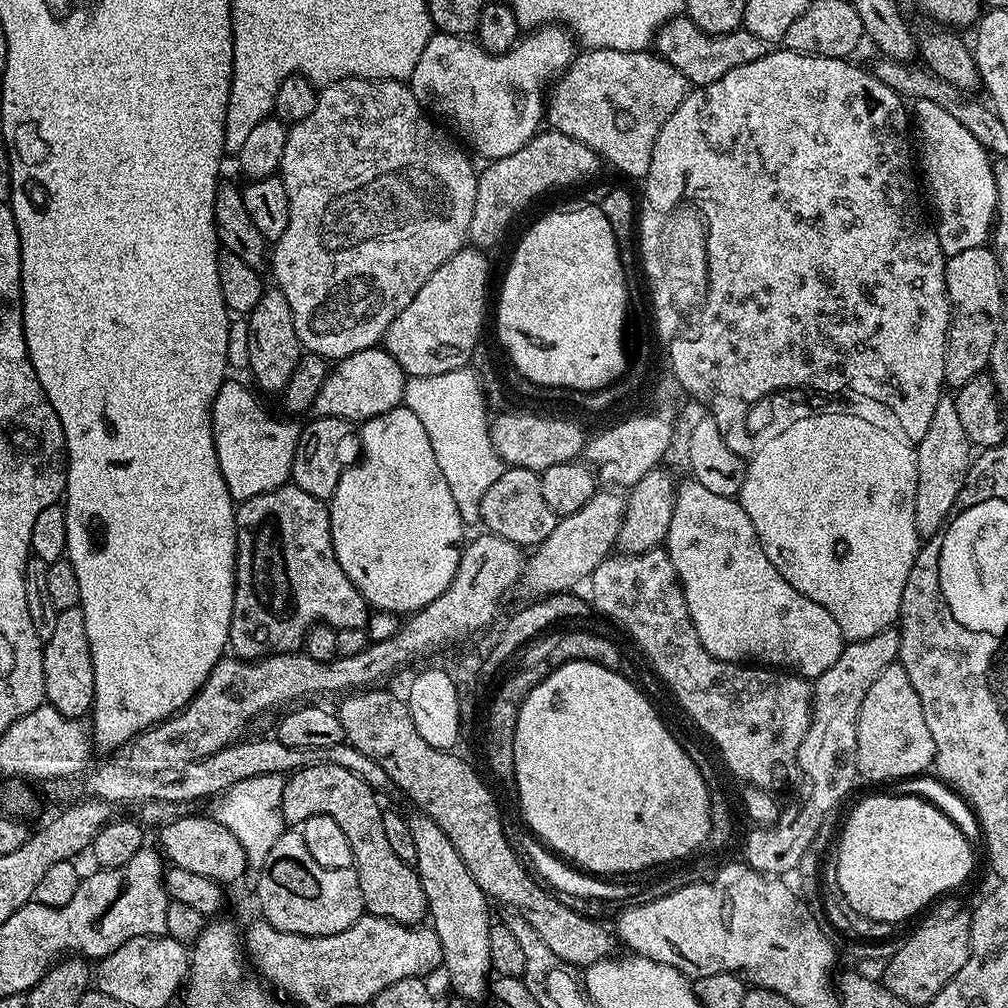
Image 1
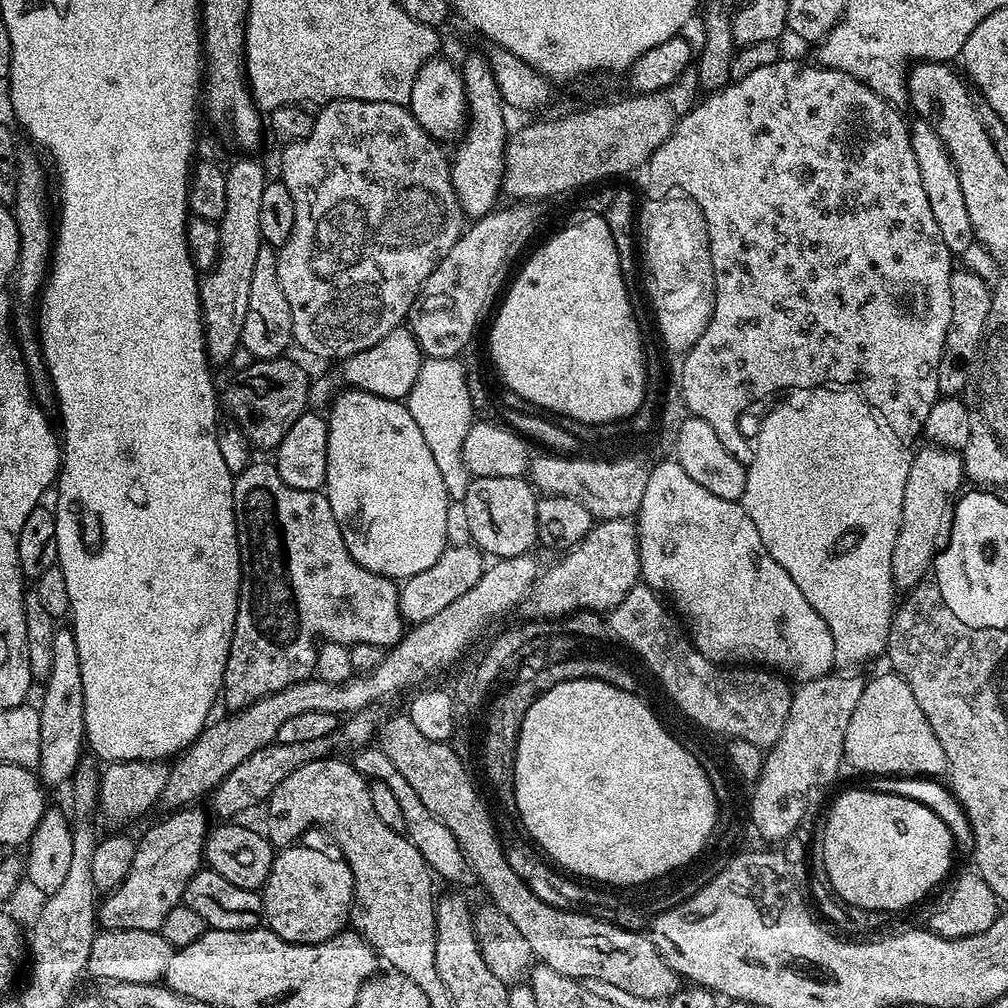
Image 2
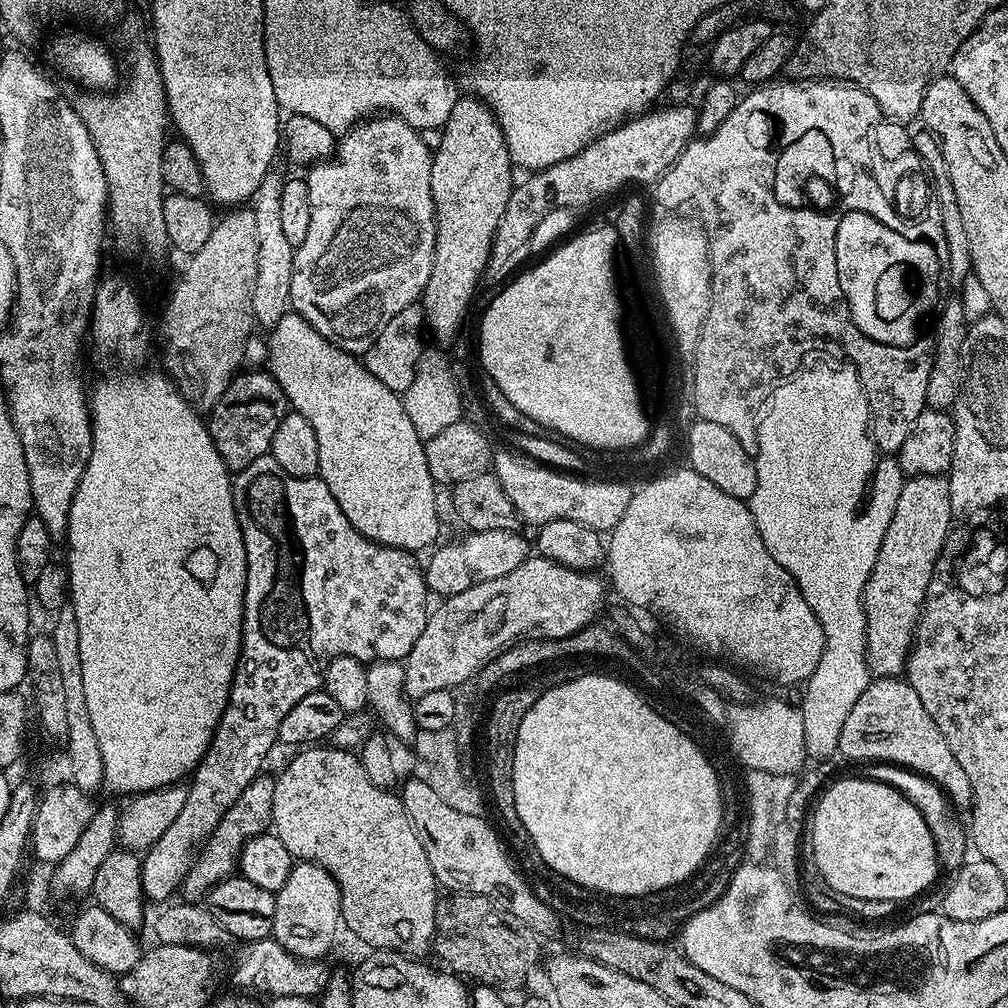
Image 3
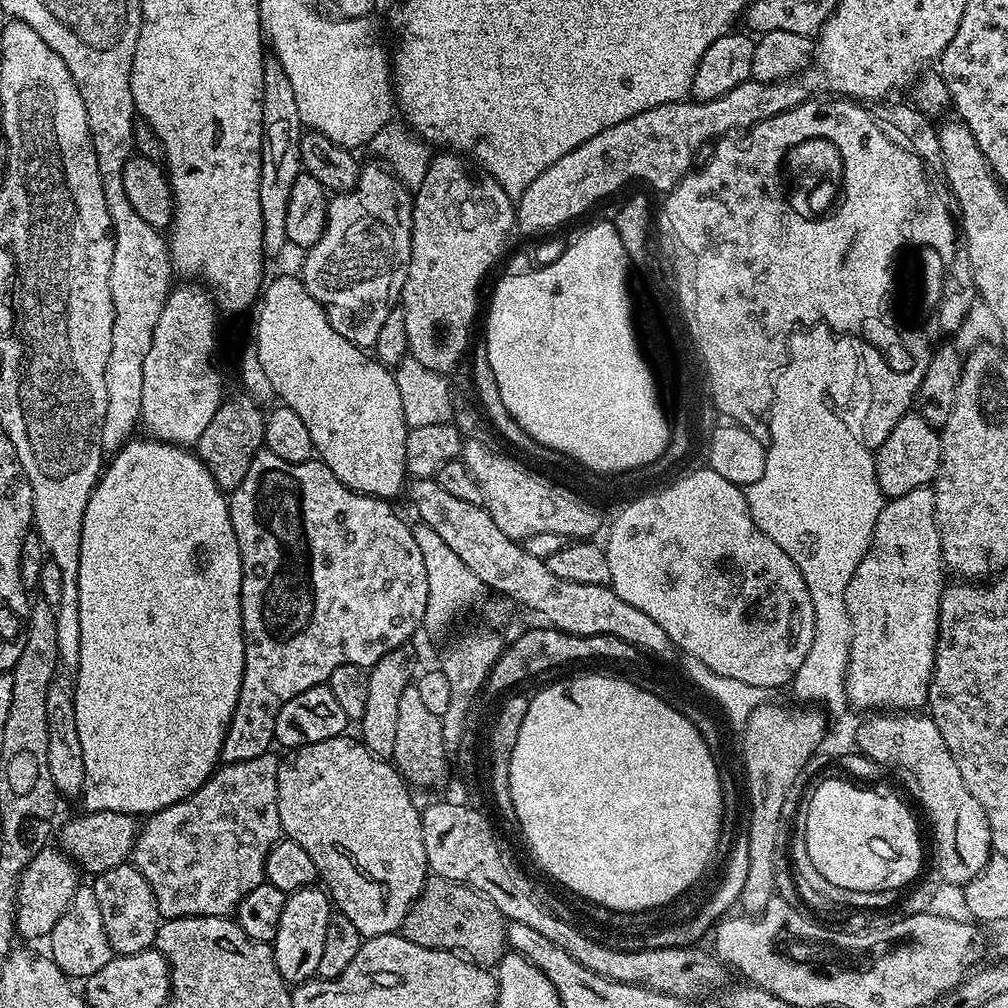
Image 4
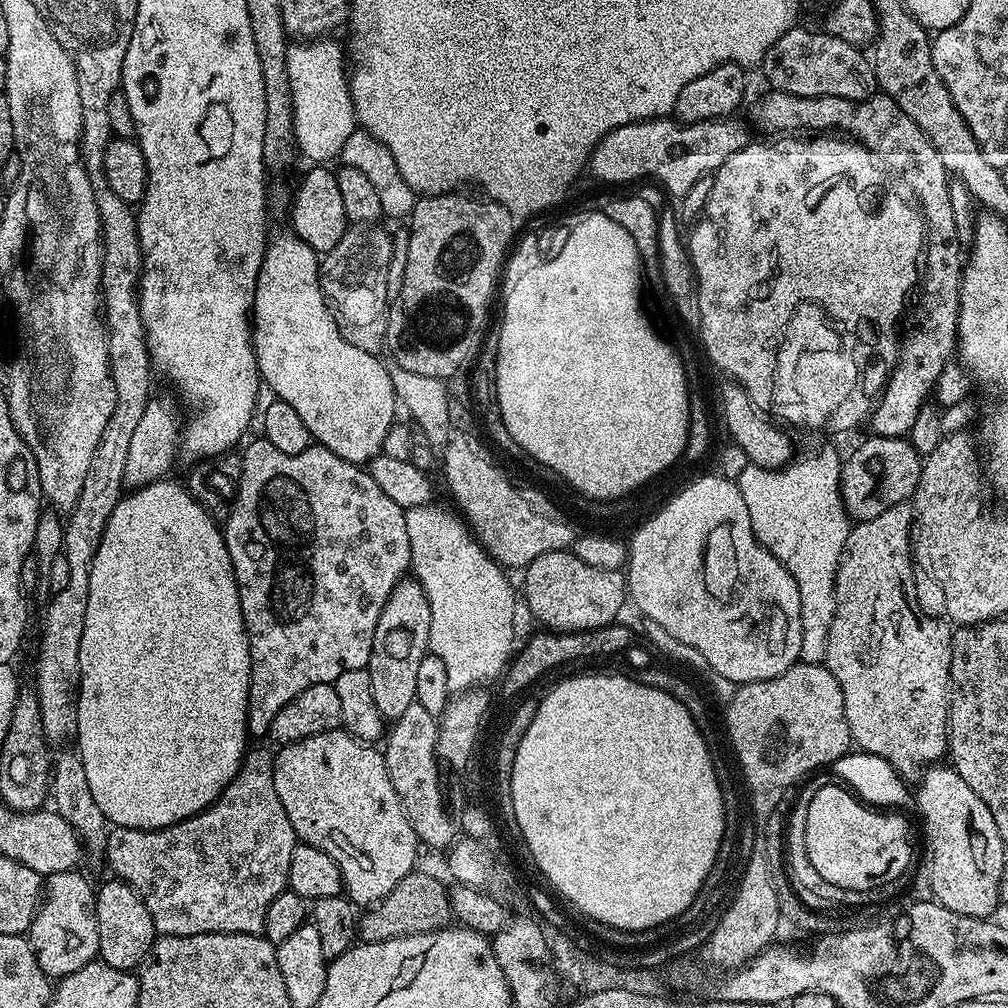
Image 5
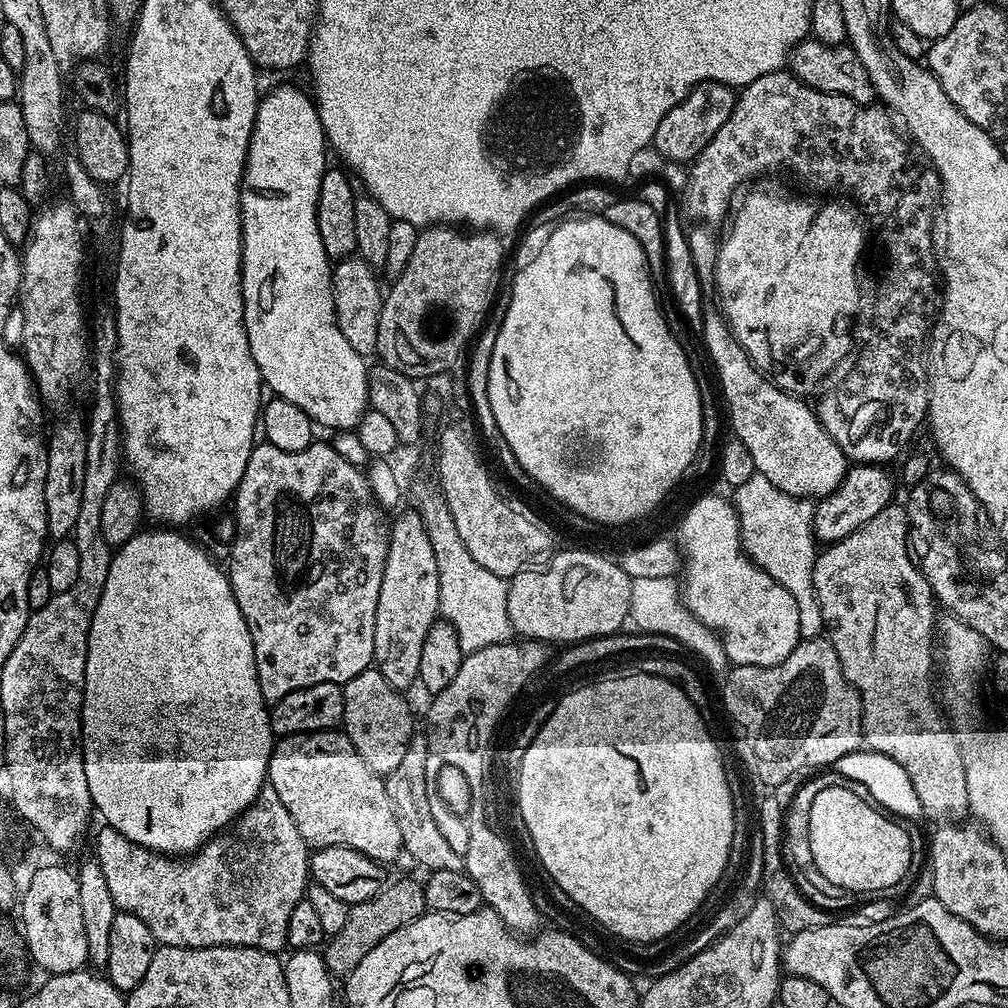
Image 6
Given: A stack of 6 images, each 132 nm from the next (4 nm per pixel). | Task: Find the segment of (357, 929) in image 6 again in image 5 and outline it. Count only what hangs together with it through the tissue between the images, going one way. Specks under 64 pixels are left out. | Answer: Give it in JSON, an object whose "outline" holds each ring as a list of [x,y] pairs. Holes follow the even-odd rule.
{"outline":[[[413,870],[386,898],[371,905],[368,913],[361,915],[358,920],[358,936],[363,943],[373,944],[383,940],[393,940],[399,936],[413,936],[436,932],[439,928],[449,927],[452,917],[452,907],[448,897],[449,889],[436,876],[428,872]]]}

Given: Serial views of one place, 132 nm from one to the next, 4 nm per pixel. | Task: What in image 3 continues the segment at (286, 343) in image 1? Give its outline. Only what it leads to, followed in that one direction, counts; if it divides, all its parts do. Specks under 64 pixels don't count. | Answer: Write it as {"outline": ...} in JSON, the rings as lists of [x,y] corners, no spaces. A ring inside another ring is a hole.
{"outline":[[[269,174],[262,178],[262,186],[253,194],[250,207],[258,229],[258,279],[254,282],[254,306],[252,318],[265,330],[275,328],[276,323],[290,310],[290,278],[292,277],[292,254],[294,246],[286,242],[286,233],[282,226],[282,186],[283,175]]]}

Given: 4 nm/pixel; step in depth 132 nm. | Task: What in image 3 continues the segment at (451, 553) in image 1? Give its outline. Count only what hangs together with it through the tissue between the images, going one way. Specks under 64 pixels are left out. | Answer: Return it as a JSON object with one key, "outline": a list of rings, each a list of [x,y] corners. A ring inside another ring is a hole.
{"outline":[[[289,310],[269,336],[272,337],[268,340],[267,367],[278,386],[282,386],[291,411],[302,414],[314,426],[314,438],[318,438],[318,475],[330,486],[330,494],[342,506],[342,514],[350,518],[367,540],[385,548],[403,548],[416,554],[427,544],[435,545],[436,535],[442,529],[434,502],[437,483],[432,479],[430,466],[426,466],[425,441],[414,430],[403,399],[372,374],[363,359],[331,344],[295,310]]]}

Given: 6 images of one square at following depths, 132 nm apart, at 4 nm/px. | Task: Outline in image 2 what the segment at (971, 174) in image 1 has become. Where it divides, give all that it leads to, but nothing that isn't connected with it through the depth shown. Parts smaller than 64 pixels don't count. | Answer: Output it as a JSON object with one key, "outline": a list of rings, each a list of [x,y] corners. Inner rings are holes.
{"outline":[[[923,118],[913,121],[910,124],[912,149],[918,162],[918,170],[922,174],[922,186],[926,186],[926,198],[930,198],[934,222],[938,222],[942,242],[946,242],[949,252],[959,254],[968,247],[973,247],[974,237],[970,226],[970,214],[966,214],[966,202],[962,198],[962,186],[958,186],[958,174],[954,170],[951,158],[948,157],[948,151],[944,149],[944,143],[928,125],[928,121]]]}

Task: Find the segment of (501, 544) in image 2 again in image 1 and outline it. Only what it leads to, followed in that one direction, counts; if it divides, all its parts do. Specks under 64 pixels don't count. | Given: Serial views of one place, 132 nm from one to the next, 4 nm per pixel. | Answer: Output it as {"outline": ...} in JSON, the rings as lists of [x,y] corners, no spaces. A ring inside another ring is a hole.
{"outline":[[[505,467],[499,478],[482,494],[480,503],[480,524],[491,535],[504,538],[506,542],[514,542],[521,550],[535,549],[536,545],[550,538],[550,530],[554,530],[558,517],[546,506],[546,498],[542,498],[542,482],[539,472],[531,472],[525,468]]]}

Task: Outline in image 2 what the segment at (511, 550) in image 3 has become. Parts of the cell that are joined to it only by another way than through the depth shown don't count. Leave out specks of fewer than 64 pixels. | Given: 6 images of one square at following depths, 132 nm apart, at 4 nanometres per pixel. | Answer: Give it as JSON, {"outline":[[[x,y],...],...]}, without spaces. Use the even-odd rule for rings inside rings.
{"outline":[[[475,545],[445,548],[433,566],[403,581],[400,588],[399,608],[405,621],[415,626],[434,617],[476,585],[485,567],[485,557]]]}

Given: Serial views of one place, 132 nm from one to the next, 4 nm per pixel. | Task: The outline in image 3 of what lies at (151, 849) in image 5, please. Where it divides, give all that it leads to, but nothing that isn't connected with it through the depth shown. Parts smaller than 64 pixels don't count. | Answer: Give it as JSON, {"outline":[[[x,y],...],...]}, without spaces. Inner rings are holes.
{"outline":[[[261,774],[257,776],[246,790],[226,810],[222,822],[207,836],[204,843],[200,845],[200,851],[197,852],[195,860],[185,872],[182,881],[182,892],[185,892],[187,899],[192,902],[200,902],[207,897],[216,885],[228,879],[237,871],[240,862],[240,851],[246,846],[246,842],[255,836],[261,836],[263,832],[269,831],[272,822],[272,803],[274,802],[275,779],[270,775]]]}

